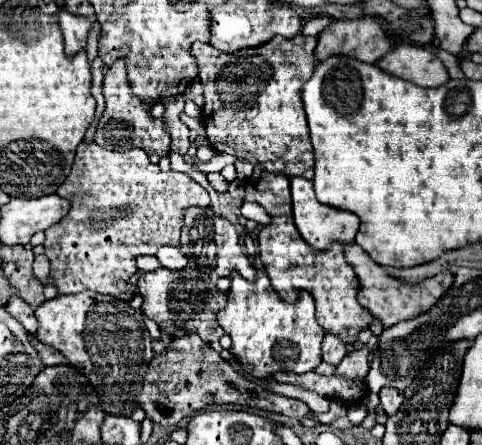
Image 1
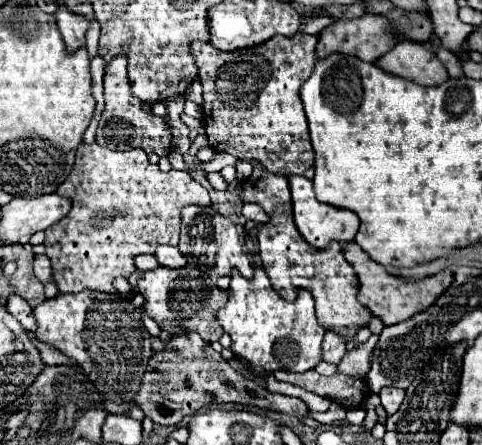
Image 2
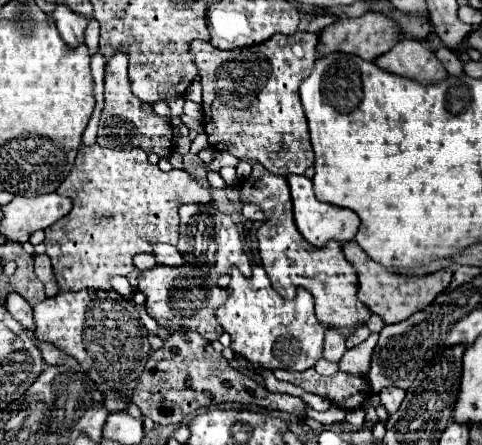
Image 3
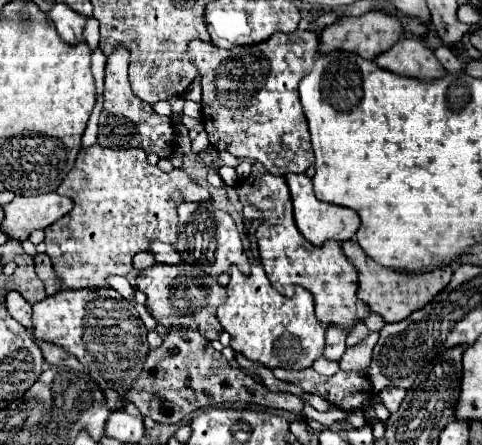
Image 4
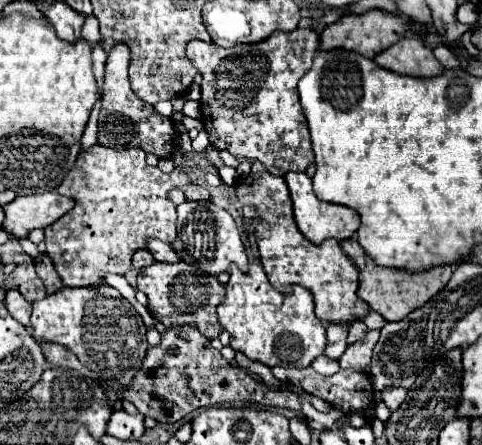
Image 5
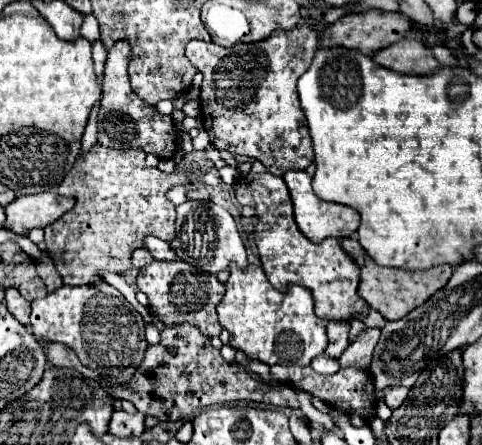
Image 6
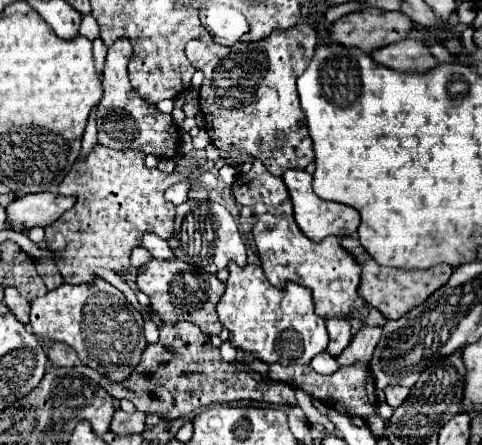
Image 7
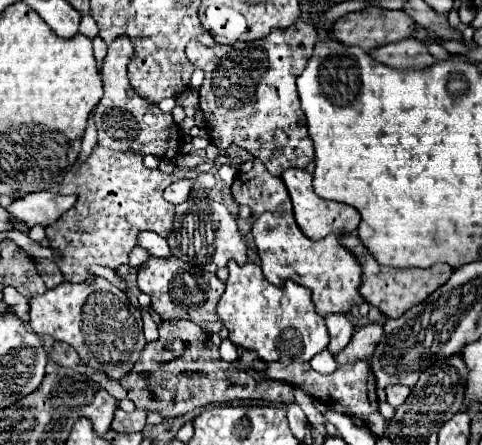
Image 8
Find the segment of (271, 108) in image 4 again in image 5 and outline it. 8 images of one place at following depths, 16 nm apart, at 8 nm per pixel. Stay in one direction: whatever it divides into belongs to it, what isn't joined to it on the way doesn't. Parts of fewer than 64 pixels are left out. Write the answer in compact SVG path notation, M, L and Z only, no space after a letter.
M300 26L292 32L274 32L268 40L256 44L240 44L234 48L218 48L216 44L200 40L188 42L188 58L204 76L200 106L210 144L218 150L228 150L234 156L260 160L266 166L266 170L274 176L284 176L290 170L304 172L314 162L314 152L310 144L306 116L298 100L296 84L302 78L302 74L308 72L308 68L312 66L318 46L318 34L312 28Z

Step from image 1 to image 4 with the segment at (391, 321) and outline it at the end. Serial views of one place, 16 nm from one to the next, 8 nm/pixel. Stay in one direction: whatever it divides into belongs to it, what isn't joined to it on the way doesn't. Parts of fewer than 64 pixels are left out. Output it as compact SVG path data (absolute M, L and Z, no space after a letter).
M346 240L342 242L342 250L348 256L348 260L358 268L360 274L360 286L358 286L358 298L364 300L370 310L378 312L386 322L398 322L404 320L408 314L412 314L416 308L422 308L424 304L428 304L428 300L432 300L432 296L436 296L436 292L440 292L452 276L450 266L442 266L442 268L434 268L430 272L420 272L420 274L410 274L410 272L398 272L398 270L390 270L384 268L380 264L376 264L362 248L356 240Z

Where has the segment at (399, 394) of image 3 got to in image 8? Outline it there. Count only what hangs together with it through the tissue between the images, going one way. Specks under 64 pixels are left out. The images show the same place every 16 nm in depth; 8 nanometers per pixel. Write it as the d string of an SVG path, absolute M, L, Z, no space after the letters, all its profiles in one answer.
M400 384L388 386L388 388L386 388L386 396L388 396L388 402L390 402L392 406L400 406L400 404L410 396L410 388L408 388L408 386L400 386Z

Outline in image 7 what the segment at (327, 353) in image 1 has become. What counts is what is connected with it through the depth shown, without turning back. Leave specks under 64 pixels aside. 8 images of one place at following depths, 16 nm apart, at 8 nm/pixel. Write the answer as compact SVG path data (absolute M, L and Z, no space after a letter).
M328 316L326 318L326 328L328 328L328 336L330 336L330 344L328 344L328 352L332 356L338 356L350 342L352 336L352 324L346 316Z

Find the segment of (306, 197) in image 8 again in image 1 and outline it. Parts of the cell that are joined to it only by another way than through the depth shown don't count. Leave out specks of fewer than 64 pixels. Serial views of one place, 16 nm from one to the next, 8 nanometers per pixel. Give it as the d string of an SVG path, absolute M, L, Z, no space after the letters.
M294 176L290 178L290 188L292 188L292 206L294 206L294 224L298 228L298 232L302 234L302 238L314 248L314 250L326 250L332 242L354 242L354 236L358 232L358 216L346 210L338 210L334 206L326 206L320 204L314 196L314 188L312 182L302 178L302 176Z

